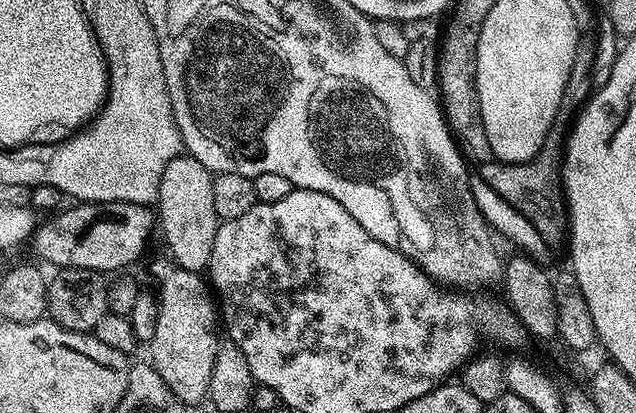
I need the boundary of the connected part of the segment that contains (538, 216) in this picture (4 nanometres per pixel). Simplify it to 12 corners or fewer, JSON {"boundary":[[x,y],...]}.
{"boundary":[[593,92],[560,97],[543,148],[529,162],[487,160],[477,174],[535,224],[548,249],[569,230],[564,146]]}

